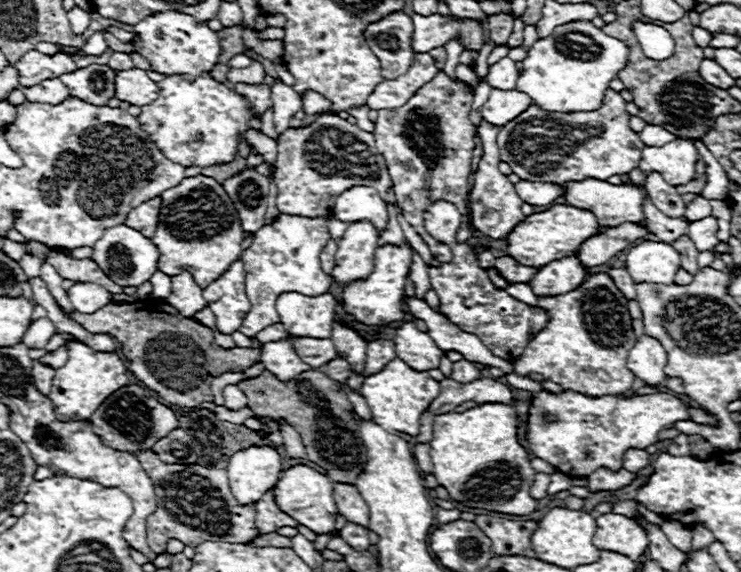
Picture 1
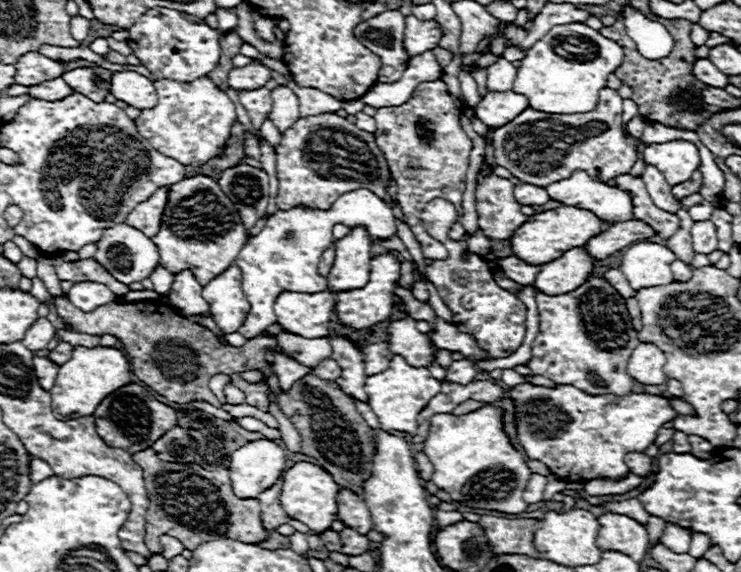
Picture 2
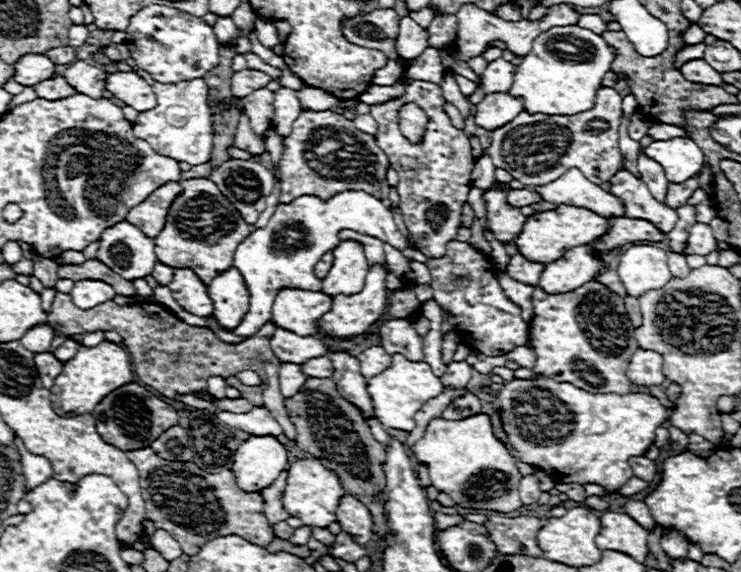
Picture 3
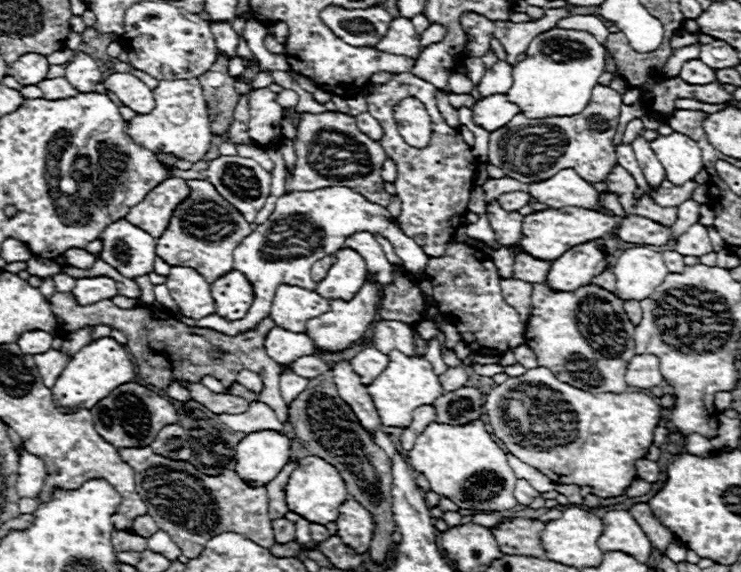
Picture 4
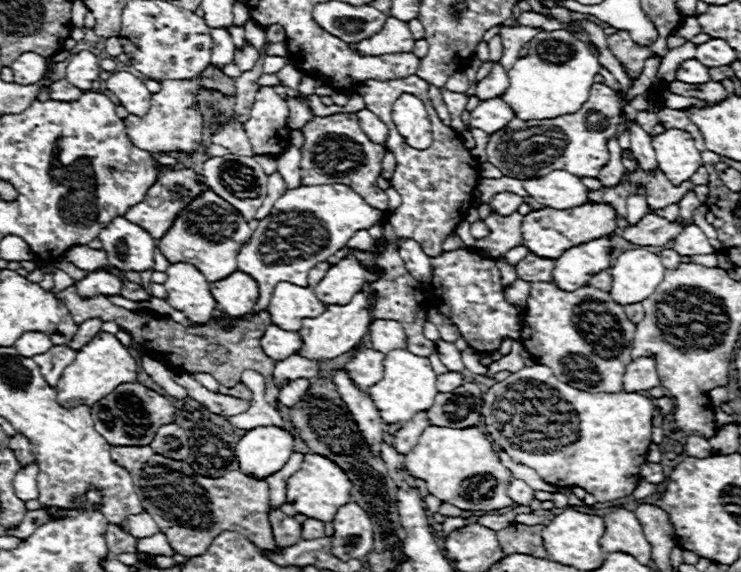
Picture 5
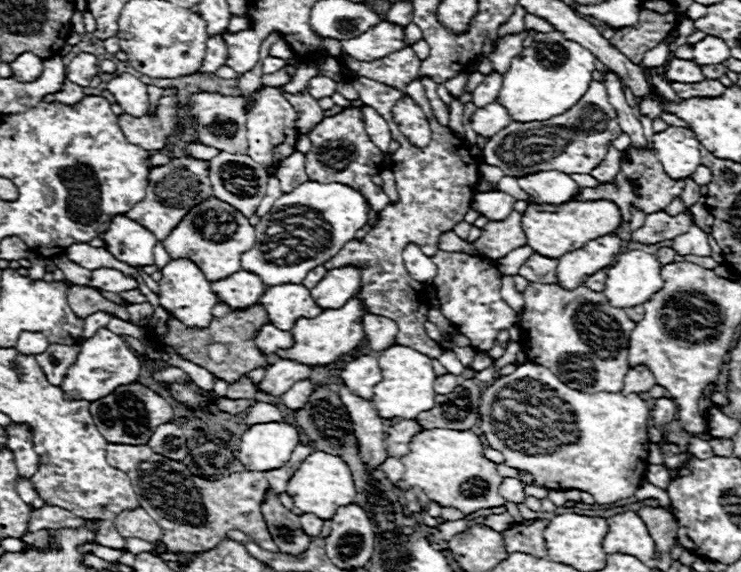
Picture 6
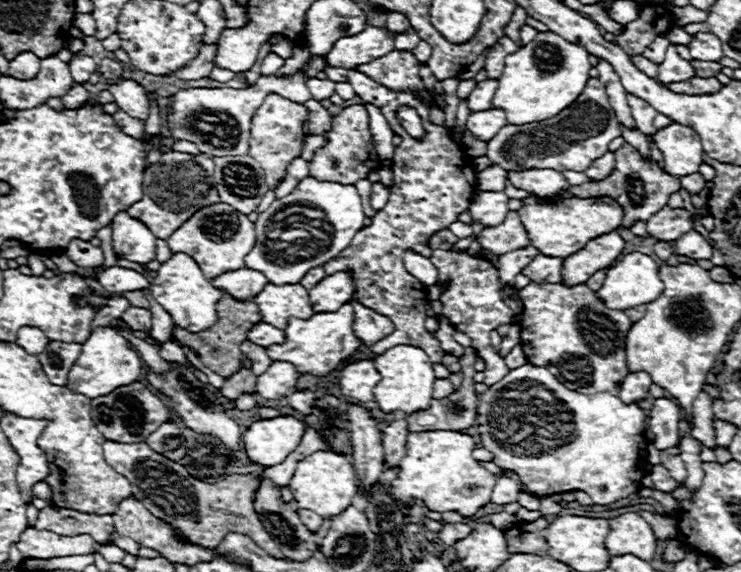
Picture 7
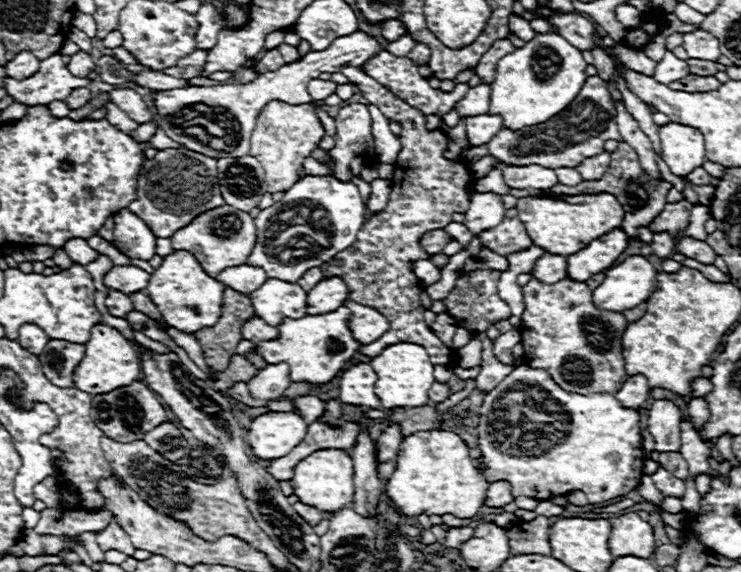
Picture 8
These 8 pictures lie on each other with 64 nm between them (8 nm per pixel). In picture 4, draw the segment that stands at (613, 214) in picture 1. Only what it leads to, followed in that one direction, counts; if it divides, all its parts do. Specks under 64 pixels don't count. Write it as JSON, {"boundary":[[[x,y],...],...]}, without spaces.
{"boundary":[[[570,168],[560,170],[548,180],[528,184],[528,194],[550,208],[600,208],[598,192]]]}

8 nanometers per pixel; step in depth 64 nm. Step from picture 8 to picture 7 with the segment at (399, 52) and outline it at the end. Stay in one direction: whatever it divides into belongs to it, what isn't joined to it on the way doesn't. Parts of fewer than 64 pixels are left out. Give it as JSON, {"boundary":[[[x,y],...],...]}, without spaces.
{"boundary":[[[410,28],[410,36],[408,36],[408,32],[406,34],[399,34],[396,36],[394,43],[395,43],[395,50],[402,51],[402,50],[409,50],[411,51],[416,44],[420,42],[420,38],[416,36],[416,32]]]}

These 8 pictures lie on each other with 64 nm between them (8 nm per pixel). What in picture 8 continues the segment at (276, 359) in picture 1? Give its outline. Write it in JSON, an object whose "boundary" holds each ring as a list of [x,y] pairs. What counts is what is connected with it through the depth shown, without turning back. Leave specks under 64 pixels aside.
{"boundary":[[[302,396],[302,398],[296,398],[294,402],[298,406],[298,412],[306,418],[308,424],[318,420],[318,418],[322,418],[324,412],[326,412],[324,402],[320,398],[316,398],[316,396]]]}

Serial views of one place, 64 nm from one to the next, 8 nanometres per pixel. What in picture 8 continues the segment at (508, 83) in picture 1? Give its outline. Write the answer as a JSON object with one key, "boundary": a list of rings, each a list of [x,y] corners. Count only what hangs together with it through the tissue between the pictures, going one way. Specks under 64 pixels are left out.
{"boundary":[[[480,84],[466,92],[466,96],[456,104],[456,112],[460,118],[468,118],[474,114],[486,114],[488,106],[490,106],[490,84]]]}

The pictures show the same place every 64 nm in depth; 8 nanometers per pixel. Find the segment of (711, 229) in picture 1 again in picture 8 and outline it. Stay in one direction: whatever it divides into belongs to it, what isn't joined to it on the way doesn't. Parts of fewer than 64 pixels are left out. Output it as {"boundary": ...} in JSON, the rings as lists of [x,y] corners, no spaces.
{"boundary":[[[678,238],[676,240],[676,252],[684,254],[686,258],[694,258],[698,262],[704,262],[704,264],[712,264],[718,256],[706,242],[692,240],[692,238]]]}

